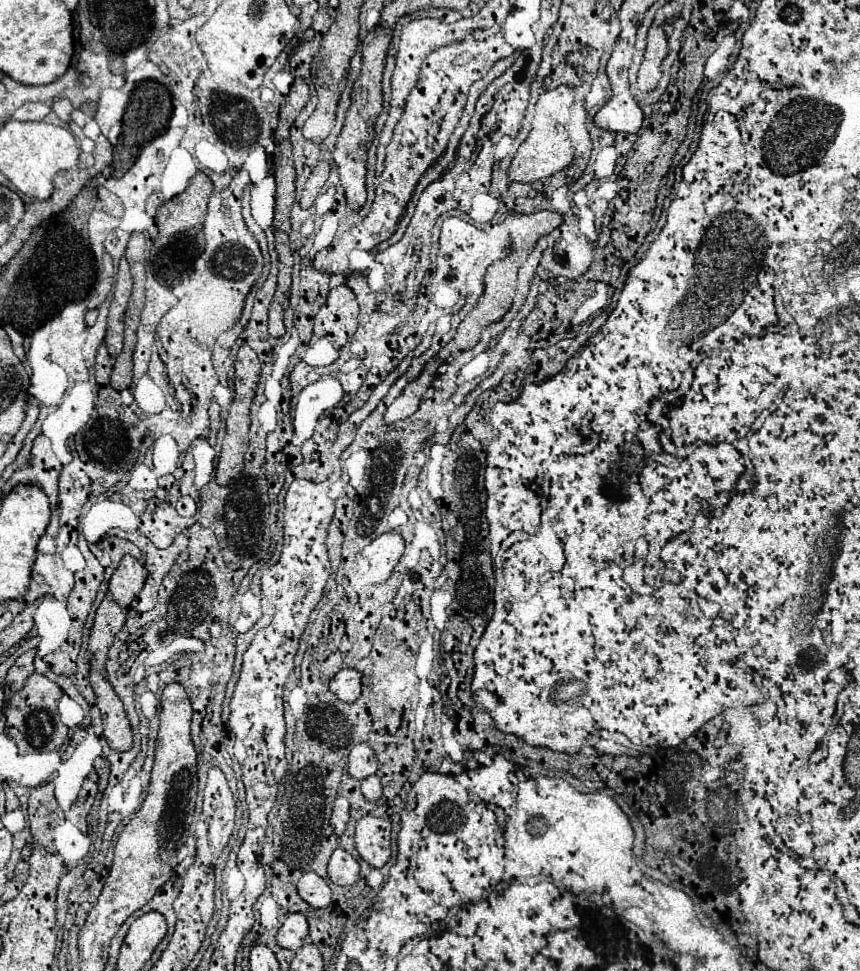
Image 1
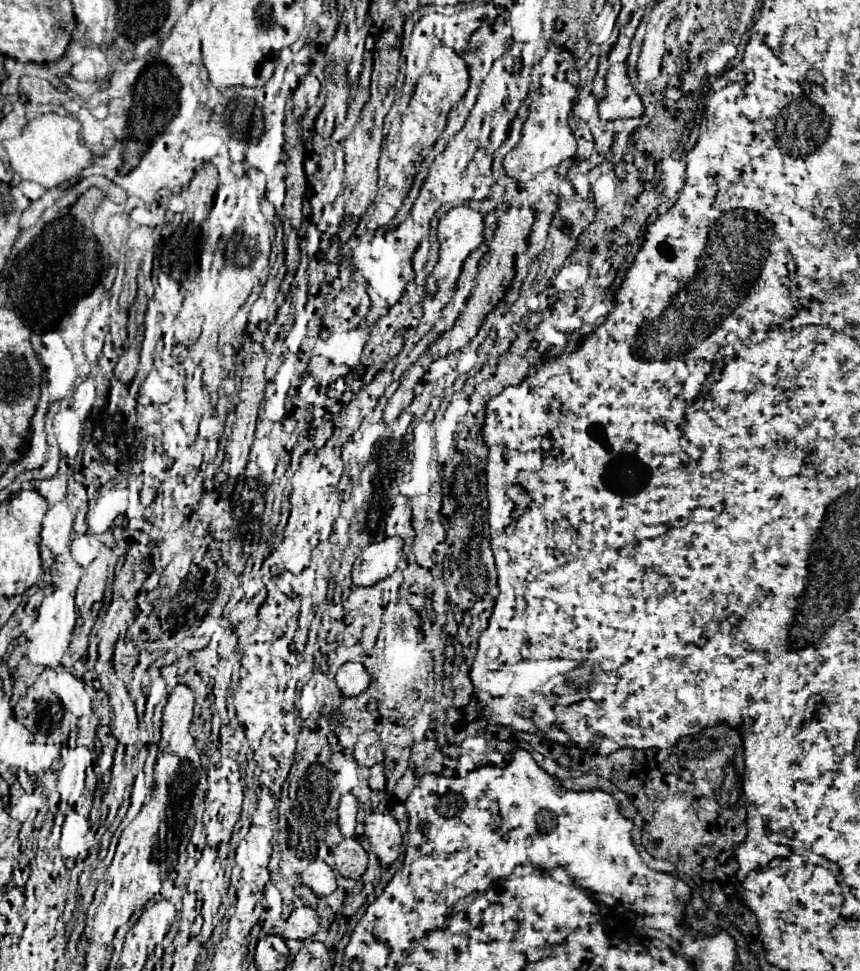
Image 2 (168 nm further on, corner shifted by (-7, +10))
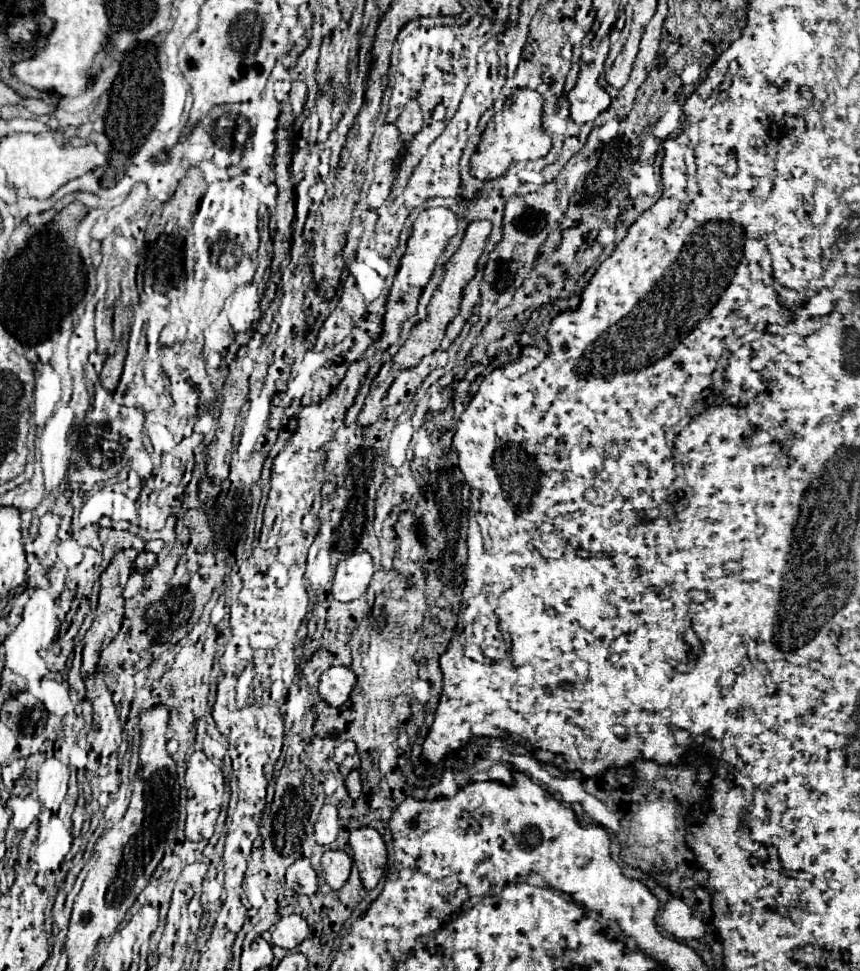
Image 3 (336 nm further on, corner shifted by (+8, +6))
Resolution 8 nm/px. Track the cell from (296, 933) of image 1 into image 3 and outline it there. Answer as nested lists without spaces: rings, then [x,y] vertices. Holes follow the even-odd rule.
[[[285,915],[271,929],[273,945],[283,949],[295,949],[309,935],[309,925],[301,915]]]

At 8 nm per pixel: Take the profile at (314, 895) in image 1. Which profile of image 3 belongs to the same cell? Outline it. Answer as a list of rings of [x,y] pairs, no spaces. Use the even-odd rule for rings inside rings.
[[[299,857],[289,869],[287,869],[287,885],[299,893],[299,895],[315,895],[317,893],[317,873],[311,867],[307,857]]]

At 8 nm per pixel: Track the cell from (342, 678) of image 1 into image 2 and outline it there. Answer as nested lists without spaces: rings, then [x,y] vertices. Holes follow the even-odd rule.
[[[344,663],[336,671],[336,685],[346,697],[354,697],[362,693],[370,683],[370,675],[366,673],[362,663]]]

